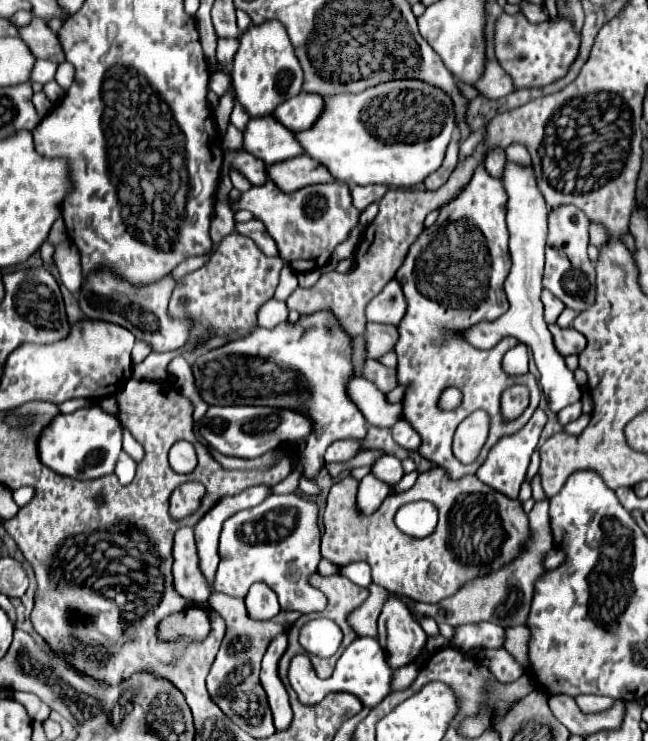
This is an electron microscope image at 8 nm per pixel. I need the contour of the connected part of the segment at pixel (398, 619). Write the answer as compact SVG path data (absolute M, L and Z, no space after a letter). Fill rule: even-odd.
M389 596L385 600L377 624L377 638L391 668L411 664L423 654L427 634L401 598Z

